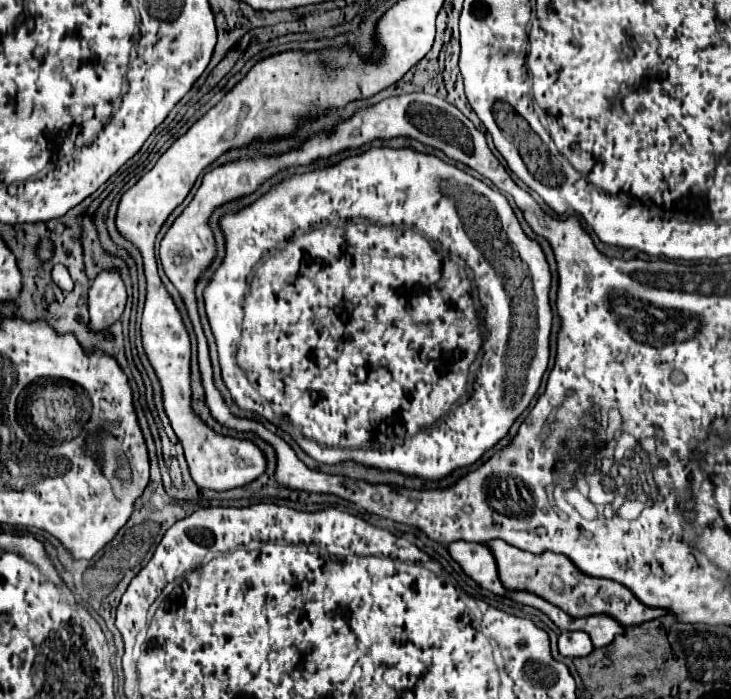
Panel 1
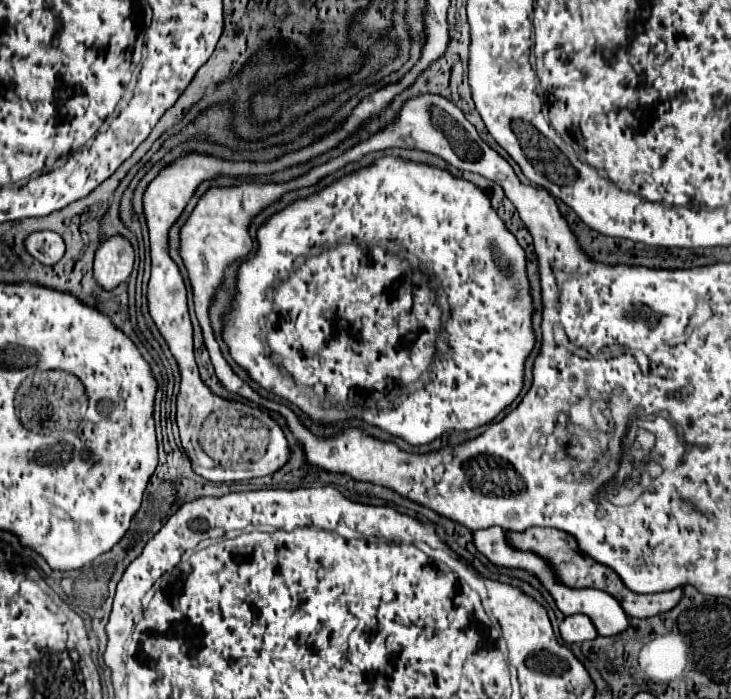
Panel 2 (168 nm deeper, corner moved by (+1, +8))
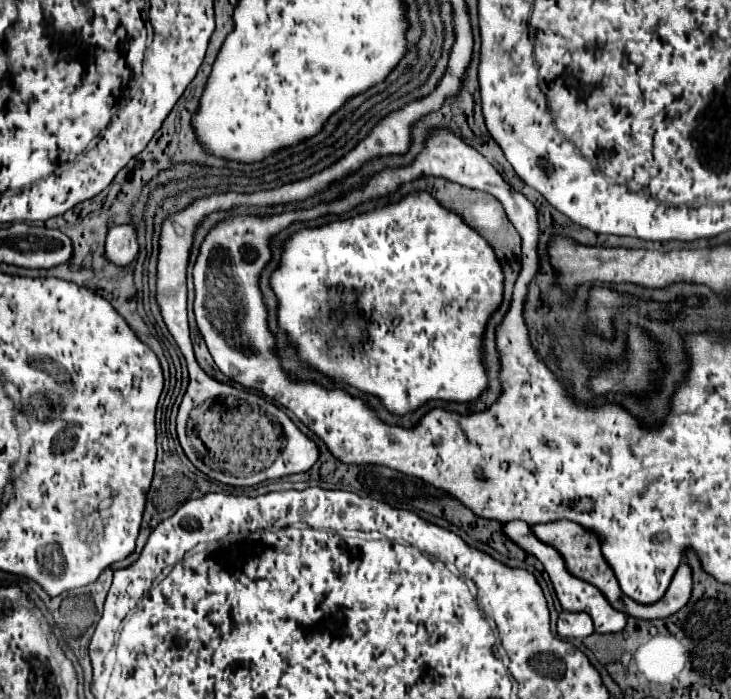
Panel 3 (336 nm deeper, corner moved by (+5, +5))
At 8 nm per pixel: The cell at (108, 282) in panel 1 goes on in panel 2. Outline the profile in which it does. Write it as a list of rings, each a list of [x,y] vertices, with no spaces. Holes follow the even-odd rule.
[[[116,234],[98,246],[94,260],[94,276],[102,288],[112,290],[120,282],[126,282],[132,266],[134,248],[122,234]]]

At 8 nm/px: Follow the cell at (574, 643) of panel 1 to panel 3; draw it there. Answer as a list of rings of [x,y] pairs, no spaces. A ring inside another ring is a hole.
[[[560,613],[558,617],[558,635],[564,639],[584,639],[594,633],[590,615],[586,613]]]

